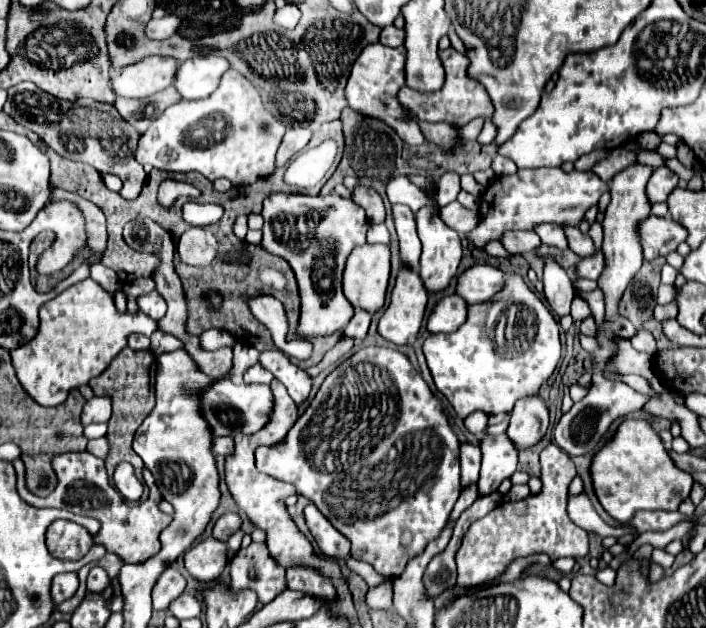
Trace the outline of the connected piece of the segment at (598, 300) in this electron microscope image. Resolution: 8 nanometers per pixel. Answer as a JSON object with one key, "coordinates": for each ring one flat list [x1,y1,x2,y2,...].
{"coordinates":[[588,292,588,294,582,294,582,298,590,304,592,314,594,314,594,320,596,320,596,326,604,326,606,324,606,318,604,318,602,292]]}

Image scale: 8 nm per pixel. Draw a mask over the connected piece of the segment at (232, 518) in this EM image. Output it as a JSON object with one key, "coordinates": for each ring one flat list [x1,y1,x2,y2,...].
{"coordinates":[[228,512,228,514,222,514,222,516,216,520,216,526,212,528,212,532,214,532,216,538,220,538,222,542,226,542,228,536,240,528,240,524,242,524,240,516]]}

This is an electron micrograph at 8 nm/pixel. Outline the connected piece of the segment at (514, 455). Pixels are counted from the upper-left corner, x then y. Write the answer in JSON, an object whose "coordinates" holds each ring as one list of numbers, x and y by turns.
{"coordinates":[[508,434,490,436,480,440,482,450,482,470,480,470,480,494,498,490,504,478,510,478,518,466,518,446,508,438]]}

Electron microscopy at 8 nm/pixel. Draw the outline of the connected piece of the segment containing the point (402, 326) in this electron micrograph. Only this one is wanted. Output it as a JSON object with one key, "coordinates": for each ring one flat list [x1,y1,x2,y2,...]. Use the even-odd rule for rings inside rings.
{"coordinates":[[402,264,390,294,390,304,380,318,378,332,394,344,408,344,422,326,426,302,428,290,418,270]]}

